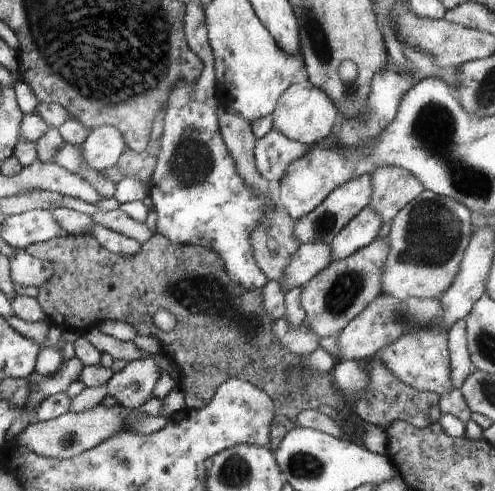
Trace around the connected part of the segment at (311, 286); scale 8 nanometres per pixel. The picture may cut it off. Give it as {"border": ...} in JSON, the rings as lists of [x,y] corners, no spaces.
{"border":[[[387,237],[376,238],[369,246],[358,250],[355,254],[332,261],[304,286],[299,297],[300,309],[305,313],[304,323],[313,334],[316,334],[318,339],[338,335],[348,325],[348,322],[358,317],[358,314],[361,314],[381,294],[379,288],[381,269],[387,260],[388,252]]]}

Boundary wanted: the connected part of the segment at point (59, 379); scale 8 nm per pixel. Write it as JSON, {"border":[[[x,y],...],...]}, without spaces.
{"border":[[[75,356],[68,360],[60,368],[60,371],[54,377],[42,378],[36,372],[28,376],[30,389],[39,389],[44,398],[59,392],[65,392],[72,382],[79,380],[80,372],[85,367],[82,362]]]}

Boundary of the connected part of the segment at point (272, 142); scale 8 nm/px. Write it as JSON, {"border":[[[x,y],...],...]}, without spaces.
{"border":[[[274,128],[255,143],[254,161],[258,171],[276,187],[286,168],[308,152],[309,146],[285,138]]]}

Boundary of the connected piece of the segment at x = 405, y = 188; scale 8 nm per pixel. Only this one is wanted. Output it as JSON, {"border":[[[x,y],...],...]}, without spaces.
{"border":[[[388,166],[371,173],[369,208],[383,221],[392,221],[398,212],[425,189],[406,170]]]}

